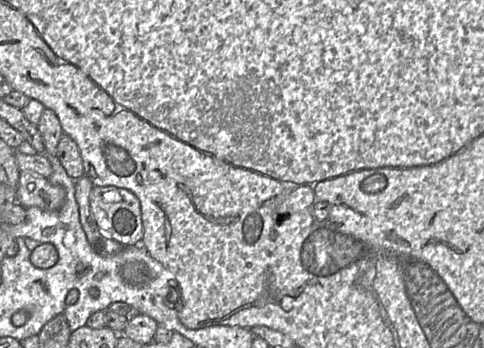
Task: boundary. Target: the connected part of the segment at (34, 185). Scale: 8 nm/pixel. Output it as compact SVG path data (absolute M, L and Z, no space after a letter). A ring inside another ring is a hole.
M20 171L17 200L24 208L36 206L46 211L57 211L63 206L65 199L64 187L52 184L48 178Z

